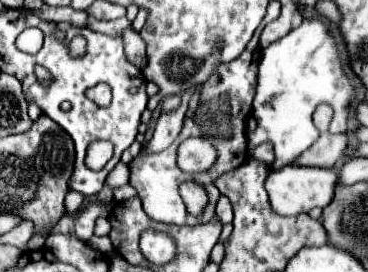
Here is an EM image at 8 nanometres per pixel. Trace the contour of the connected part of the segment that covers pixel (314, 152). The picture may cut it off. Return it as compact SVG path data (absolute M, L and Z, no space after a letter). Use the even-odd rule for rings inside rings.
M323 133L305 153L301 153L293 165L303 167L333 167L347 147L347 135Z

